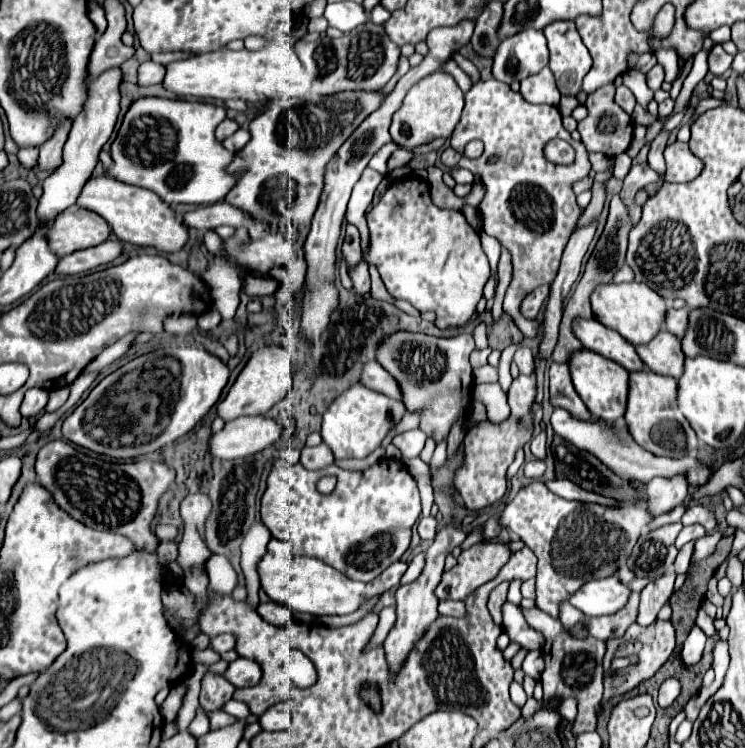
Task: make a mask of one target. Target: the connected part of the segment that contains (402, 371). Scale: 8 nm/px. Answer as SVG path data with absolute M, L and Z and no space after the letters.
M395 331L377 343L375 349L377 363L385 367L385 371L397 381L405 409L409 413L419 413L421 417L419 429L427 437L433 437L435 443L447 439L453 423L469 411L471 389L473 389L469 353L473 349L475 349L475 341L467 333L449 339L439 339L425 333Z

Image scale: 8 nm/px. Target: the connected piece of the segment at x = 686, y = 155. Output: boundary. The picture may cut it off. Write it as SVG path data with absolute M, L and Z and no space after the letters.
M671 143L667 145L665 149L665 175L663 179L665 181L675 181L675 183L681 183L681 181L691 181L695 179L699 173L701 173L701 159L697 159L691 151L689 151L689 145L687 143Z

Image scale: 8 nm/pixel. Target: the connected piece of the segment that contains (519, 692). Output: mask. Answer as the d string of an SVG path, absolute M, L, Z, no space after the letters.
M513 681L513 685L509 687L509 691L511 691L511 701L513 701L517 707L523 707L525 701L527 701L527 695L525 695L523 687L521 687L517 681Z

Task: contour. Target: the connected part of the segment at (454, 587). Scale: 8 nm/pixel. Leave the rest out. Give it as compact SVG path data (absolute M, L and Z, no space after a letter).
M489 541L477 543L457 557L457 565L451 571L443 573L441 585L437 587L439 599L465 599L481 587L483 583L491 581L499 569L509 561L511 549L507 543Z

